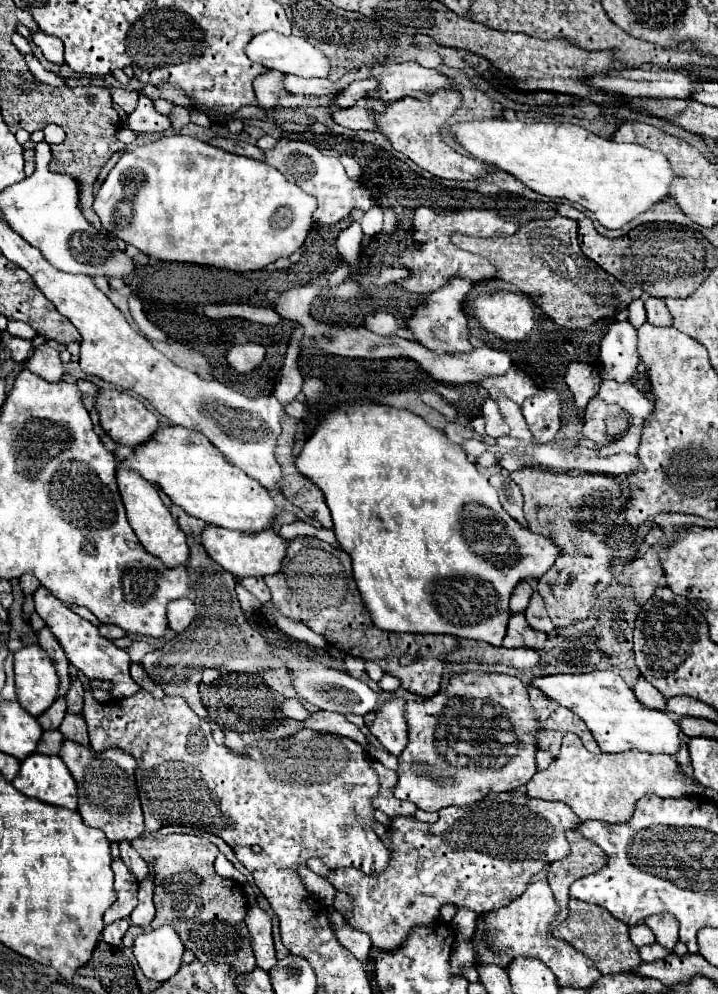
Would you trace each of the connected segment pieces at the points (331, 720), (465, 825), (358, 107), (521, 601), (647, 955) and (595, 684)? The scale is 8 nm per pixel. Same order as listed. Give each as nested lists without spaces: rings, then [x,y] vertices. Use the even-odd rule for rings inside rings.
[[[315,712],[311,714],[307,720],[303,720],[303,726],[305,728],[311,728],[311,730],[319,730],[319,732],[335,732],[339,736],[347,736],[355,742],[359,742],[363,748],[367,748],[367,738],[361,734],[361,730],[351,724],[343,714],[337,714],[337,712]]]
[[[521,792],[489,794],[483,802],[473,806],[449,806],[443,808],[435,824],[417,822],[413,816],[395,816],[389,820],[389,866],[381,874],[367,876],[363,872],[331,870],[329,882],[335,890],[345,892],[353,900],[353,910],[349,924],[371,936],[371,942],[379,950],[399,948],[409,930],[417,924],[433,924],[439,918],[439,908],[443,904],[457,904],[461,908],[471,908],[477,914],[485,914],[507,906],[513,898],[521,896],[529,880],[543,870],[545,864],[563,860],[569,850],[565,830],[577,828],[581,824],[573,810],[563,802],[545,802],[529,798]]]
[[[357,100],[351,108],[345,110],[331,110],[329,114],[337,124],[349,130],[375,130],[375,124],[371,122],[371,116],[367,114],[363,100]]]
[[[521,580],[521,582],[513,588],[513,592],[511,592],[509,610],[511,610],[513,614],[517,614],[517,612],[525,612],[525,608],[527,608],[527,604],[529,604],[531,594],[533,594],[533,588],[531,588],[525,580]]]
[[[653,942],[653,944],[649,944],[649,946],[643,946],[641,950],[641,960],[645,962],[655,962],[655,960],[663,960],[665,956],[669,956],[669,950],[667,948],[663,948],[661,944],[657,944],[657,942]]]
[[[591,672],[591,674],[553,674],[533,678],[531,686],[541,690],[547,698],[577,714],[603,752],[641,750],[649,754],[677,754],[683,738],[677,724],[667,712],[647,710],[633,694],[633,690],[615,672]]]

